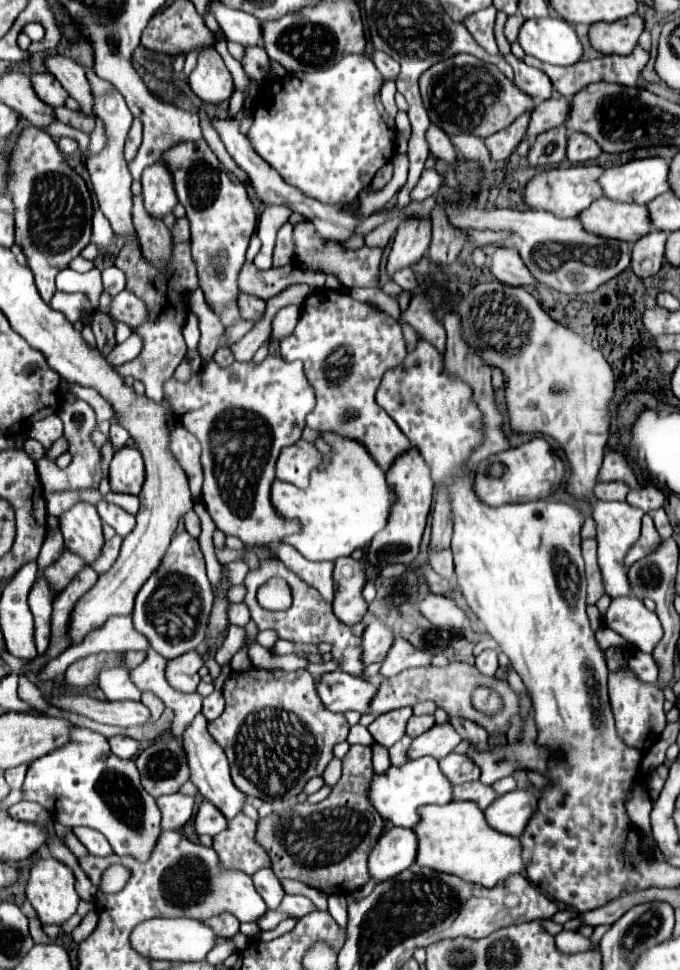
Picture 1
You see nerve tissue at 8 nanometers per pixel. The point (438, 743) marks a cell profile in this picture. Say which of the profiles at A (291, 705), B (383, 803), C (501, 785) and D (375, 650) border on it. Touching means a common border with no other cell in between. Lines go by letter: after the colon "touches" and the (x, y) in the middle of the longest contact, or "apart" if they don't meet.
A: apart
B: touches (424, 756)
C: apart
D: apart

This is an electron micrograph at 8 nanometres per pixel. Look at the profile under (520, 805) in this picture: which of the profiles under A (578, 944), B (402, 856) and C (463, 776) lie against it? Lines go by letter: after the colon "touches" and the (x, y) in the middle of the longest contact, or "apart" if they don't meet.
A: apart
B: apart
C: apart

